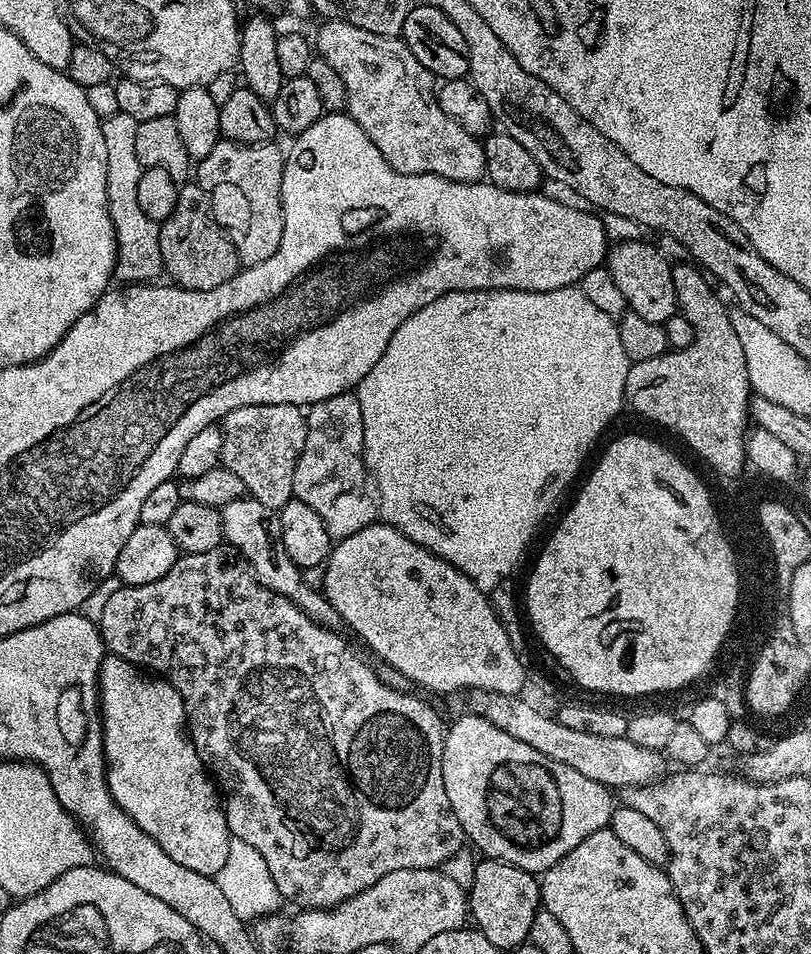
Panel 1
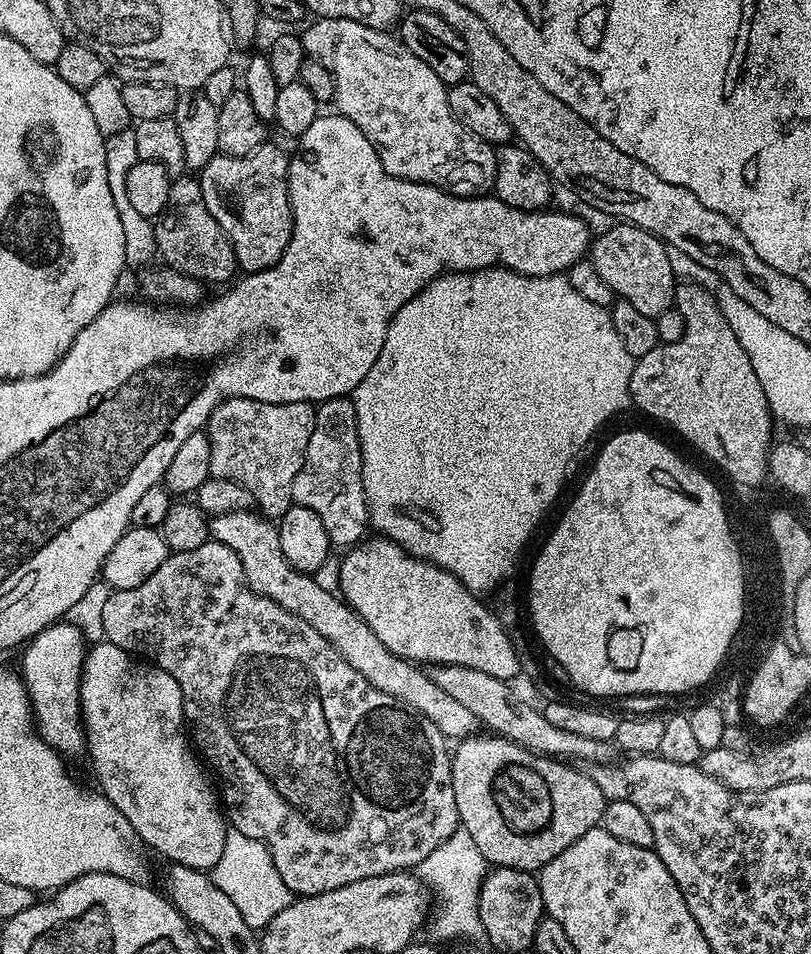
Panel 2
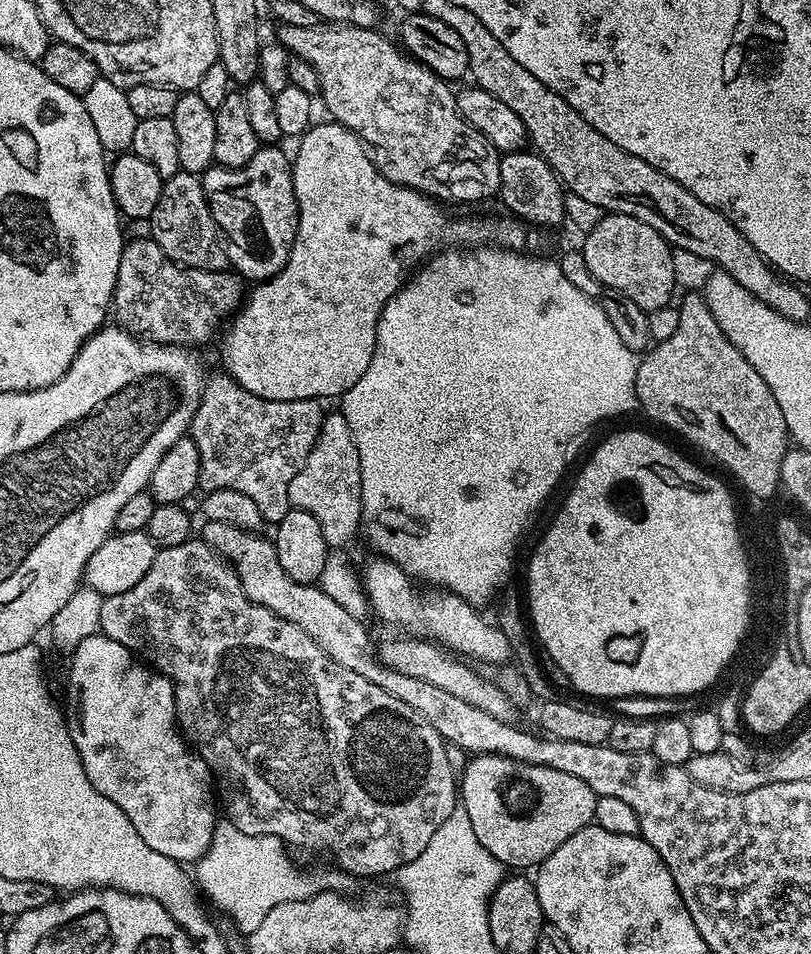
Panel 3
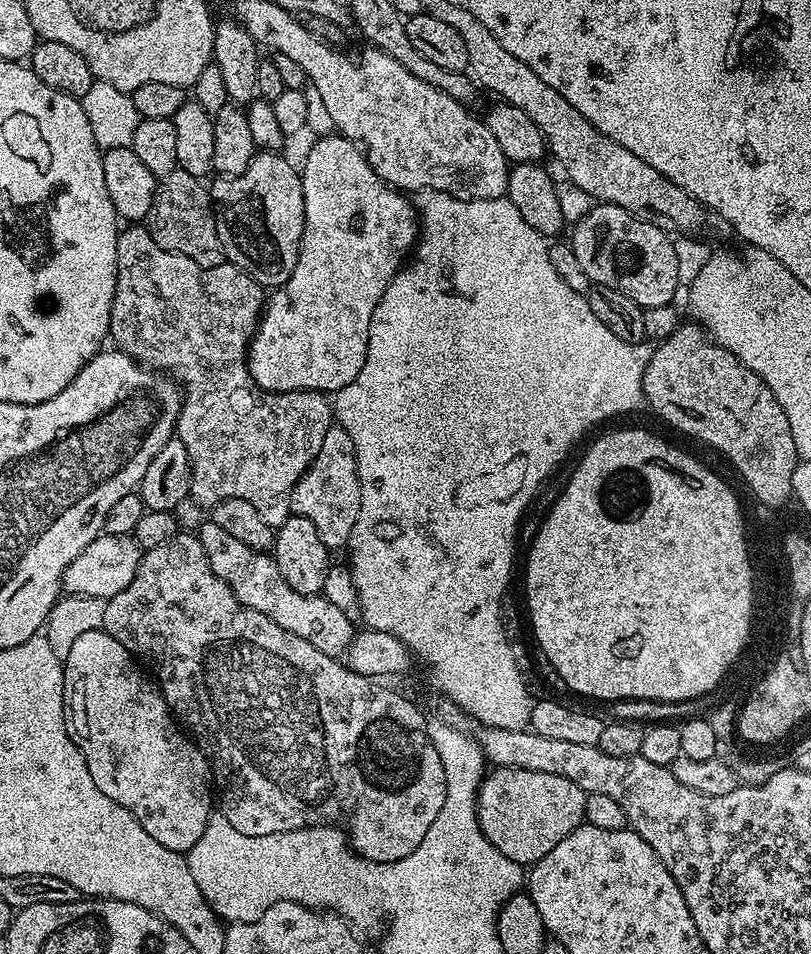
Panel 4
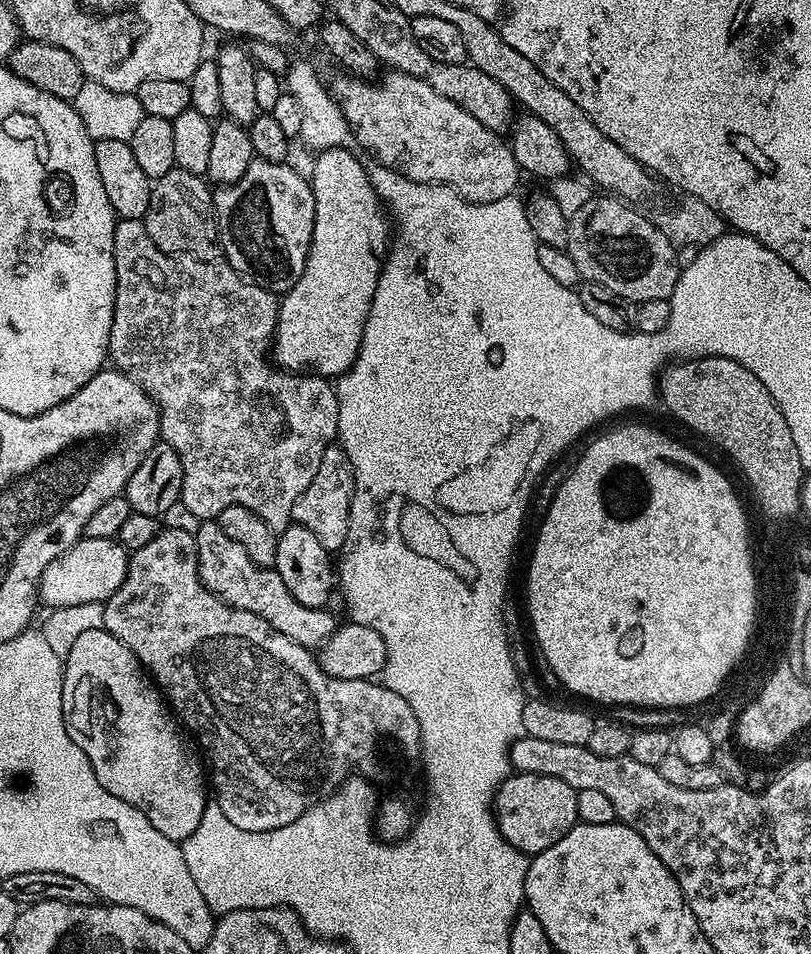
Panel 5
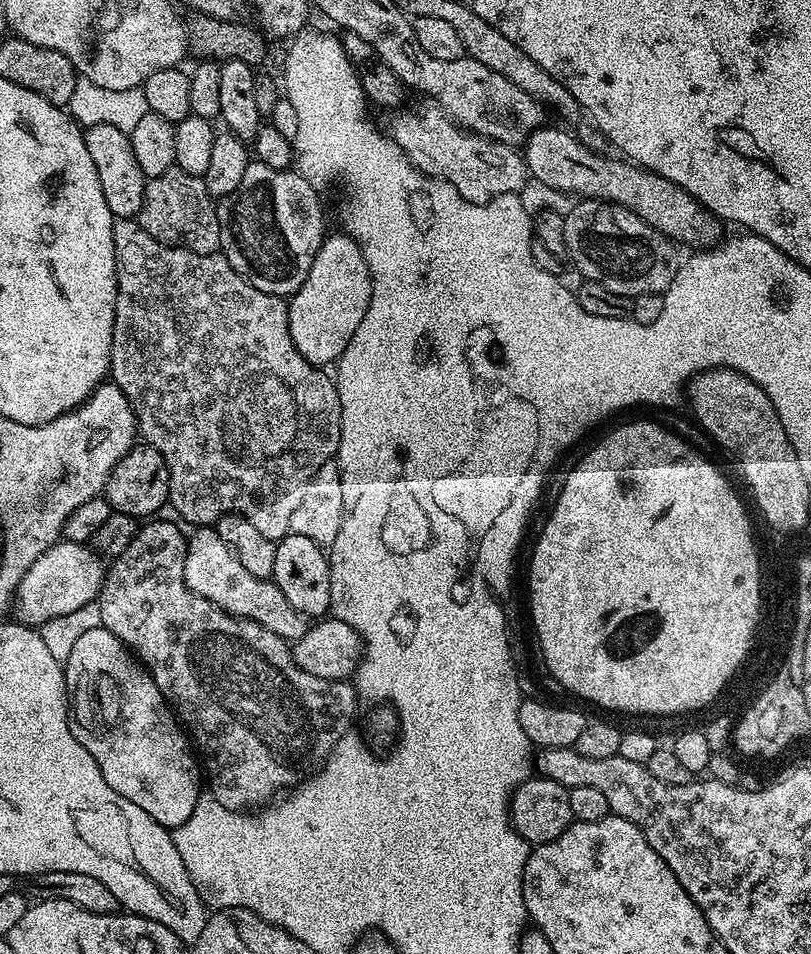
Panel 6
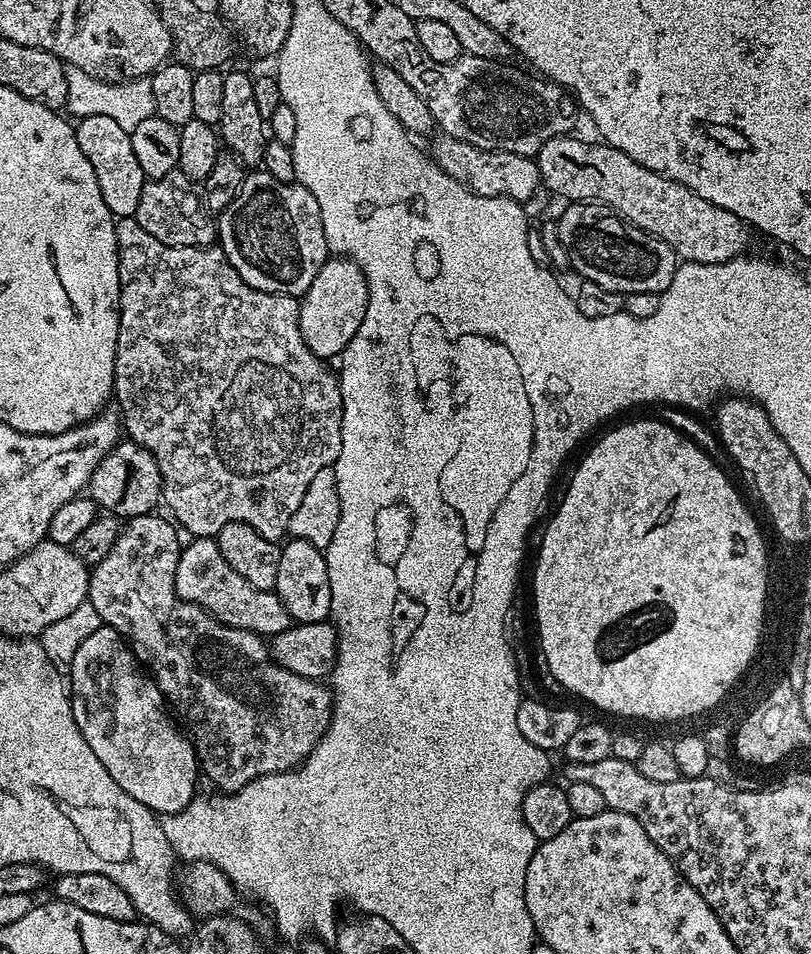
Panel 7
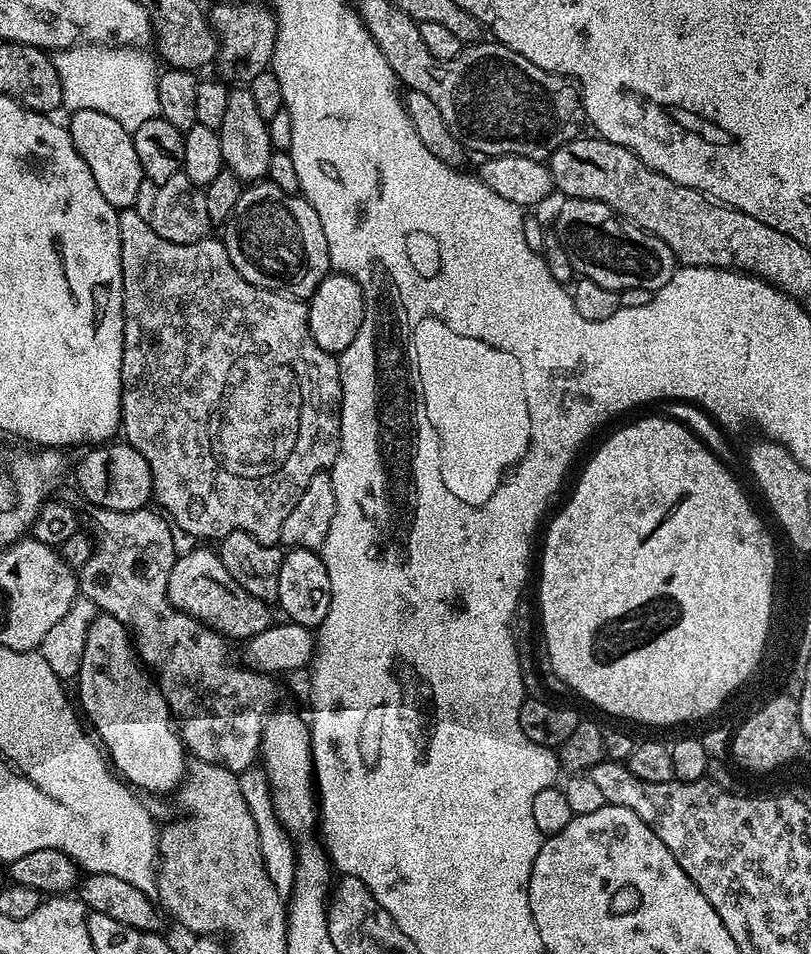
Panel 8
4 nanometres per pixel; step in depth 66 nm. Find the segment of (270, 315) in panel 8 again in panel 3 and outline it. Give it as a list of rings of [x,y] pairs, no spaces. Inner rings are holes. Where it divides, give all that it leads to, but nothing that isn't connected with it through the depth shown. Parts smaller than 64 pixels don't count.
[[[150,238],[129,239],[122,250],[122,262],[118,262],[118,278],[110,308],[114,320],[116,316],[115,323],[133,336],[154,344],[197,346],[206,343],[215,334],[220,320],[227,321],[239,309],[245,296],[245,281],[235,271],[211,272],[201,268],[181,268]],[[227,374],[216,376],[207,381],[200,397],[200,405],[192,419],[190,435],[200,455],[200,488],[213,492],[219,488],[239,490],[246,494],[262,510],[265,521],[275,526],[290,510],[288,491],[294,474],[302,470],[318,430],[326,415],[321,401],[318,400],[267,400],[247,392],[238,381]]]

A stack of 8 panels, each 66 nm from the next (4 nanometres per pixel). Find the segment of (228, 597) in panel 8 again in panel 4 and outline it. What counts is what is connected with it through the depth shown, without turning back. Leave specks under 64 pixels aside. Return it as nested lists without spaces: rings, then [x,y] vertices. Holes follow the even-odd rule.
[[[211,518],[205,519],[205,524],[198,529],[198,535],[202,542],[202,550],[206,550],[210,570],[214,570],[214,574],[218,574],[218,578],[222,578],[222,582],[226,582],[230,590],[234,590],[234,598],[238,598],[242,606],[250,606],[250,610],[258,610],[258,614],[266,614],[270,622],[278,622],[282,630],[290,634],[298,634],[298,638],[306,638],[306,642],[322,650],[322,654],[340,658],[347,653],[348,643],[354,635],[352,620],[334,601],[327,600],[327,595],[303,596],[298,594],[298,590],[293,590],[286,582],[286,578],[282,578],[275,559],[268,552],[259,552],[246,546],[246,542],[238,542],[238,538],[231,536],[227,530],[222,530],[222,526],[218,526]]]

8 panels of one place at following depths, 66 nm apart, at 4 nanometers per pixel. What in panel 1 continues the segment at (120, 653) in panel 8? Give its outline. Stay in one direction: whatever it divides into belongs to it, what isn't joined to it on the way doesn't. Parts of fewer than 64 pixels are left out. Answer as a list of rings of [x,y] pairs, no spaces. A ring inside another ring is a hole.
[[[105,655],[100,667],[100,720],[104,723],[108,789],[118,806],[139,828],[146,830],[146,834],[150,834],[150,838],[154,838],[154,842],[174,858],[174,862],[187,866],[189,870],[198,870],[198,874],[216,877],[226,863],[234,837],[228,830],[221,793],[198,750],[192,745],[184,703],[176,687],[169,680],[149,674],[120,656]]]

